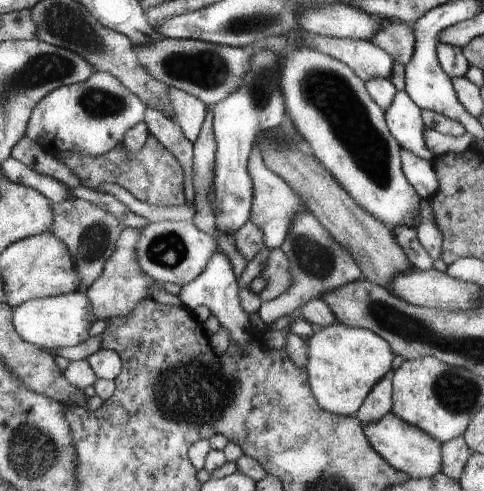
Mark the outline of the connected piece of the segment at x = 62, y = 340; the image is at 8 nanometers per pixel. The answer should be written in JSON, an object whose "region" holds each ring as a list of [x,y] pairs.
{"region":[[[78,290],[56,297],[35,299],[14,308],[14,325],[24,340],[48,351],[61,347],[77,347],[90,338],[90,328],[100,320],[96,317],[87,293]]]}

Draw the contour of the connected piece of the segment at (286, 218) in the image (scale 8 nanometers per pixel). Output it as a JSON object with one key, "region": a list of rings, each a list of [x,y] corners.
{"region":[[[258,143],[251,149],[247,170],[254,186],[254,201],[250,219],[263,229],[266,247],[270,249],[281,248],[298,214],[310,212],[310,210],[305,204],[305,200],[288,185],[288,182],[268,171],[268,168],[264,166],[263,153]]]}

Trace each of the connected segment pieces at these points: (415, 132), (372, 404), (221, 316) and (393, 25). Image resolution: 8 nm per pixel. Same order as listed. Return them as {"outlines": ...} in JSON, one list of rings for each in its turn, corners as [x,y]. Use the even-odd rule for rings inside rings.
{"outlines":[[[[399,91],[395,95],[392,105],[388,105],[387,126],[402,149],[433,163],[436,155],[424,141],[421,112],[422,110],[414,104],[405,91]]],[[[391,374],[379,381],[372,388],[371,393],[364,400],[363,407],[359,408],[354,417],[363,425],[372,425],[388,416],[393,408],[394,394],[392,393]]],[[[218,247],[217,250],[214,250],[213,256],[208,260],[200,275],[192,283],[182,286],[178,296],[183,303],[182,306],[190,310],[201,304],[206,305],[218,318],[218,321],[230,331],[232,341],[245,347],[254,338],[250,314],[244,312],[239,304],[240,300],[237,297],[239,288],[239,278],[236,278],[236,274],[234,274],[230,258]]],[[[384,19],[387,24],[384,30],[380,30],[371,41],[375,46],[383,49],[395,62],[406,67],[415,55],[416,40],[413,28],[410,24],[398,20]]]]}

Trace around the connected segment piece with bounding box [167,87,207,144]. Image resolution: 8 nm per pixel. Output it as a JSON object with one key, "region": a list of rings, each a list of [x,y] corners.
{"region":[[[168,87],[167,96],[173,111],[172,120],[179,125],[184,137],[193,144],[199,138],[207,106],[181,89]]]}

